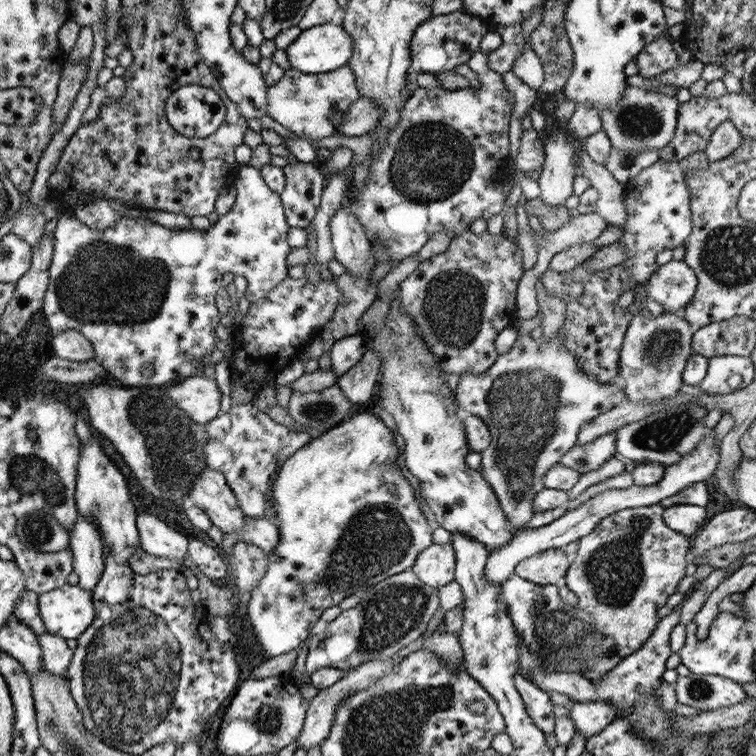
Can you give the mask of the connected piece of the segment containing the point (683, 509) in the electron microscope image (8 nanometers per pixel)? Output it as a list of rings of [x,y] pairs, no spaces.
[[[673,505],[664,508],[661,518],[675,534],[681,533],[688,537],[706,522],[707,510],[703,506]]]

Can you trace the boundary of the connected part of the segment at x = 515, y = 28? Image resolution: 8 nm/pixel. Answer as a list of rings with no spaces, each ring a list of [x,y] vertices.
[[[521,23],[497,25],[496,34],[500,36],[501,44],[496,49],[486,53],[486,65],[490,70],[501,75],[511,68],[511,64],[523,49]]]

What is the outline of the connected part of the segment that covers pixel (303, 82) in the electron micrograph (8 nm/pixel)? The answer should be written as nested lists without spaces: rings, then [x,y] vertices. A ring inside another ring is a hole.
[[[347,66],[319,74],[287,69],[277,82],[267,87],[266,94],[266,115],[295,137],[309,142],[315,150],[318,149],[315,144],[321,138],[333,139],[339,136],[342,115],[347,112],[349,104],[359,98],[353,71]]]

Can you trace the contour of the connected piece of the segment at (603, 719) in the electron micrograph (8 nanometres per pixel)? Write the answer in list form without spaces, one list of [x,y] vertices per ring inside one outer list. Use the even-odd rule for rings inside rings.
[[[579,702],[574,704],[568,712],[574,730],[584,739],[592,738],[601,732],[615,716],[613,702]]]

